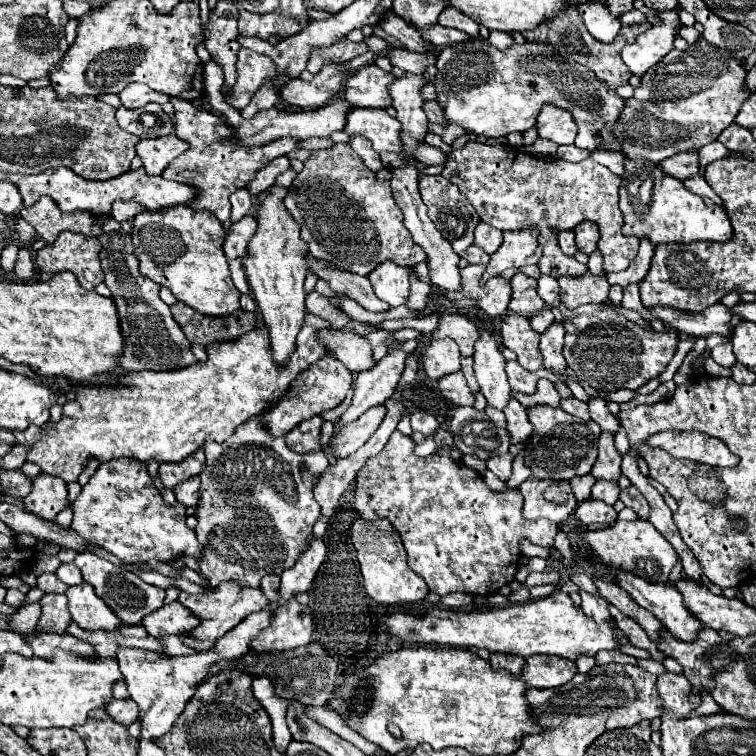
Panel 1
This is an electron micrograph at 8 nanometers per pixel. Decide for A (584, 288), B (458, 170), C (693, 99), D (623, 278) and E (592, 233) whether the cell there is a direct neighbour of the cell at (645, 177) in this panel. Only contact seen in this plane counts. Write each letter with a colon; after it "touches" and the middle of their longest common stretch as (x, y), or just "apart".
A: apart
B: touches (622, 215)
C: touches (642, 160)
D: touches (648, 241)
E: apart

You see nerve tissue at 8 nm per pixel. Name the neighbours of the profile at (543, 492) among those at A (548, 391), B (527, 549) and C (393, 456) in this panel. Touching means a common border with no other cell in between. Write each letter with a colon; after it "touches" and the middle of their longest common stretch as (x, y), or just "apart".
A: apart
B: apart
C: touches (532, 520)

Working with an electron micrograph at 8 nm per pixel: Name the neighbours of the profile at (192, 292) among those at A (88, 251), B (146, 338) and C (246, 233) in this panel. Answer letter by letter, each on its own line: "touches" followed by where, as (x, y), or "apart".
A: apart
B: touches (138, 263)
C: touches (223, 249)

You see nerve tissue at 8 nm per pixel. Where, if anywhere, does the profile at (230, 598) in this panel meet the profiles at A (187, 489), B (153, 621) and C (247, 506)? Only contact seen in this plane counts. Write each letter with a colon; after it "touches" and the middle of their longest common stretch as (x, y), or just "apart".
A: apart
B: touches (191, 614)
C: touches (237, 584)

